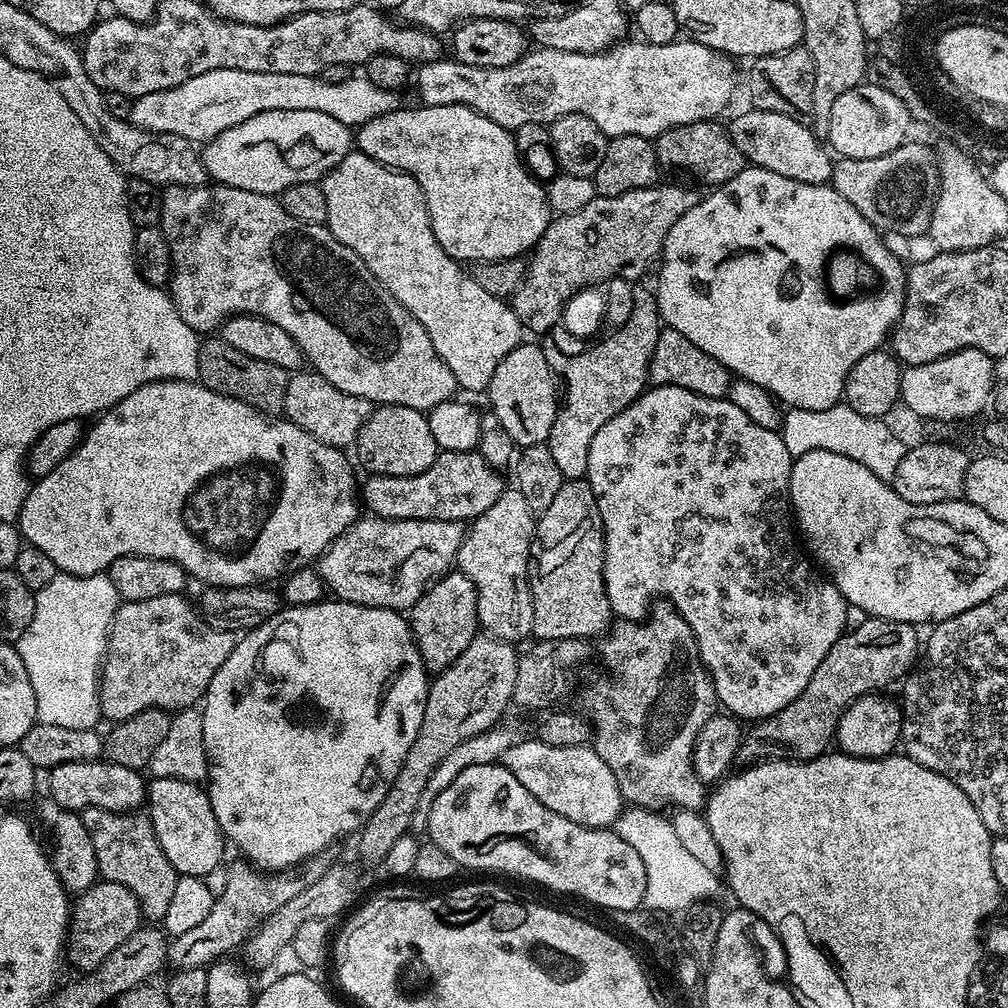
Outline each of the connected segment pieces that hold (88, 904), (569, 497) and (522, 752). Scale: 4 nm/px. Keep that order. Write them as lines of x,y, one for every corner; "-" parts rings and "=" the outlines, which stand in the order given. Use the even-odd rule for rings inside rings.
103,878
89,886
85,892
75,897
70,908
68,921
68,936
84,934
84,938
68,938
66,941
66,960
72,963
76,970
91,970
103,960
110,958
130,934
134,934
142,927
140,914
140,900
126,890
126,886
118,886
118,882
110,882
=
565,480
562,490
554,497
554,503
539,513
534,537
538,547
534,552
534,575
531,577
534,622
532,636
541,640
583,641
583,636
607,633
614,620
610,598
606,596
604,581
604,527
598,514
598,502
594,490
582,480
=
525,738
522,742
510,746
502,759
503,766
510,770
546,806
546,810
554,810
554,814
562,814
562,818
570,818
570,822
578,822
587,828
611,829
615,825
620,813
626,807
626,801
618,790
618,782
614,774
610,774
610,766
598,758
595,747
592,746
546,746
546,742
535,738

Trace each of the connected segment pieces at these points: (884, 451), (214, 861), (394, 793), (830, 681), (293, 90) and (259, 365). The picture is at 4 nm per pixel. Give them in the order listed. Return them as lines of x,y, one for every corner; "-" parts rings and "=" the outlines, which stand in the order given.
837,402
826,410
802,410
788,408
783,413
778,429
782,442
786,442
786,450
792,457
810,454
810,450
830,450
830,454
846,454
846,458
854,458
854,462
862,462
870,474
879,480
892,481
898,466
902,463
906,444
888,425
887,419
878,416
858,414
851,406
=
178,778
149,779
146,814
154,826
158,846
162,846
162,854
166,854
170,866
174,866
180,876
202,878
225,863
224,832
218,826
218,818
214,818
214,806
210,806
210,798
201,785
182,782
=
477,634
470,646
458,654
458,658
449,668
444,669
429,683
428,697
426,698
426,710
422,714
422,726
418,730
418,738
414,738
414,746
410,746
410,754
406,754
406,762
402,762
402,770
398,770
398,778
390,786
386,798
382,798
380,805
370,814
370,818
364,823
358,833
360,839
360,856
364,860
383,861
386,850
398,842
398,838
409,835
413,827
412,819
418,808
418,798
422,796
422,790
426,788
426,782
434,774
434,766
454,750
454,746
461,744
466,738
474,738
486,730
501,723
503,714
512,704
514,694
514,678
518,678
518,652
509,641
500,640
497,636
=
875,618
861,621
856,629
845,631
838,642
830,646
826,658
818,662
818,670
810,674
806,690
802,690
790,706
753,727
756,729
752,737
743,741
743,755
764,758
769,755
768,748
781,748
785,757
799,761
825,755
833,743
840,715
860,696
884,690
891,680
899,681
917,663
922,648
921,637
920,640
916,637
917,625
895,624
893,620
=
210,70
206,74
186,78
186,82
170,90
154,90
154,94
135,97
128,119
142,130
158,134
178,134
193,142
207,142
222,134
222,130
230,130
230,126
238,126
238,122
246,122
246,118
254,118
254,114
262,114
266,110
318,110
321,114
330,114
330,118
338,118
338,122
343,124
359,126
370,122
370,118
378,118
378,114
390,114
401,107
400,95
399,91
391,88
376,86
364,74
353,74
342,82
326,82
318,74
307,76
270,74
254,70
=
208,338
201,343
198,354
199,383
205,384
211,392
238,398
267,416
283,413
289,375
289,372
282,370
282,366
273,366
271,362
250,358
250,354
234,350
234,346
230,346
230,342
225,340

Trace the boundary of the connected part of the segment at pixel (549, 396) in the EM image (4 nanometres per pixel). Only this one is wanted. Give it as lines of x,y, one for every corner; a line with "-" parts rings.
521,342
498,362
498,370
494,370
494,378
490,378
486,389
487,396
492,403
490,411
521,449
547,441
558,407
558,381
539,343

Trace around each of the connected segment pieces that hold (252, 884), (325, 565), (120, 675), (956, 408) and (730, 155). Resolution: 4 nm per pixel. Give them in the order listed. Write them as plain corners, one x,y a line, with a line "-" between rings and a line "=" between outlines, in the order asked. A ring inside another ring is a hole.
335,847
324,848
294,868
285,868
268,875
247,860
236,858
233,864
227,865
226,890
215,896
216,901
214,906
210,906
210,914
206,914
205,920
198,922
198,926
190,926
169,943
168,964
176,970
207,968
214,961
232,954
235,948
237,951
259,928
260,923
270,914
274,914
274,910
278,910
278,906
286,906
286,902
302,894
306,886
314,886
314,882
318,882
318,878
322,878
326,870
337,863
336,851
=
373,514
368,518
357,519
320,557
318,571
325,589
335,599
349,600
351,604
410,610
424,591
455,565
456,555
464,541
465,525
458,521
387,520
=
162,594
162,598
146,598
146,602
123,601
120,609
114,614
112,619
112,628
108,632
108,651
104,654
104,663
100,669
100,715
105,721
119,722
138,714
147,708
162,708
165,710
179,710
182,708
191,708
197,702
203,701
204,694
207,692
214,674
218,674
218,666
230,658
234,650
237,637
230,632
223,632
208,623
200,617
199,611
187,600
184,594
=
960,348
934,362
909,364
900,373
900,399
916,416
924,420
968,420
984,407
989,407
994,392
994,360
977,348
=
716,120
690,122
686,126
674,126
662,135
655,137
656,159
661,165
681,168
684,172
693,172
701,185
719,186
730,182
746,166
742,150
734,146
727,127

